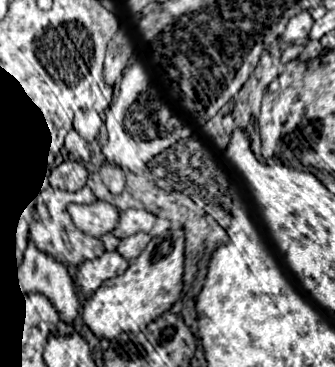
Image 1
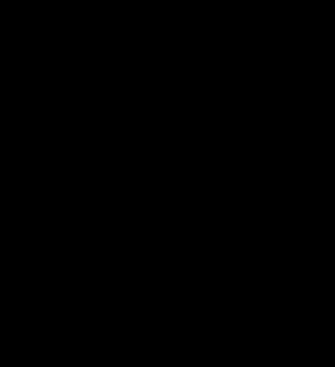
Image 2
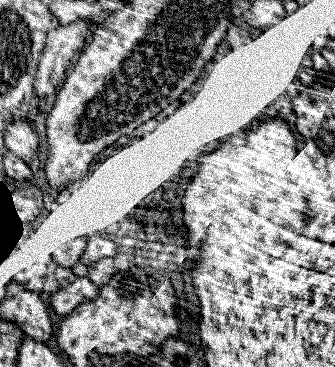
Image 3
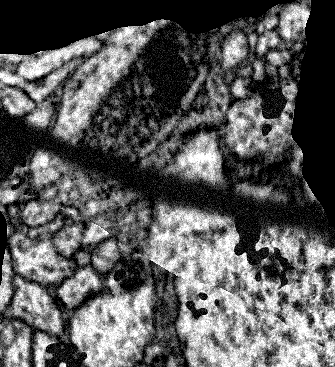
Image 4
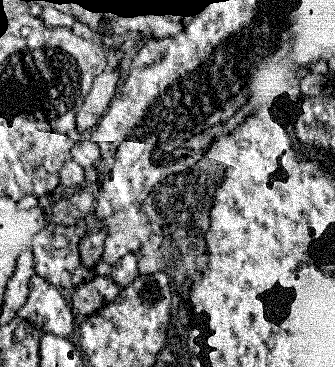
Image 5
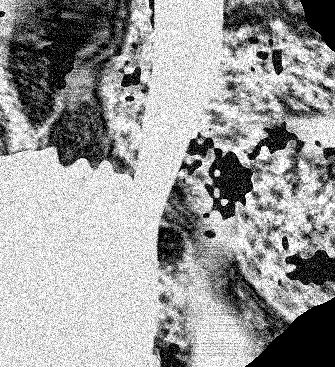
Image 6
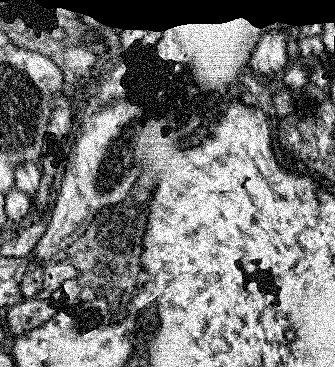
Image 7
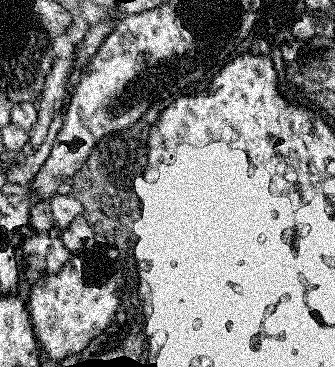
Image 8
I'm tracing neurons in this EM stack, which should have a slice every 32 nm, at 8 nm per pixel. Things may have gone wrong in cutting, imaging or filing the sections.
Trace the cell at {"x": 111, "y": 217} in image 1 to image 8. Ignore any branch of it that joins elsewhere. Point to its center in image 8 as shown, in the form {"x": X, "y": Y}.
{"x": 42, "y": 221}

